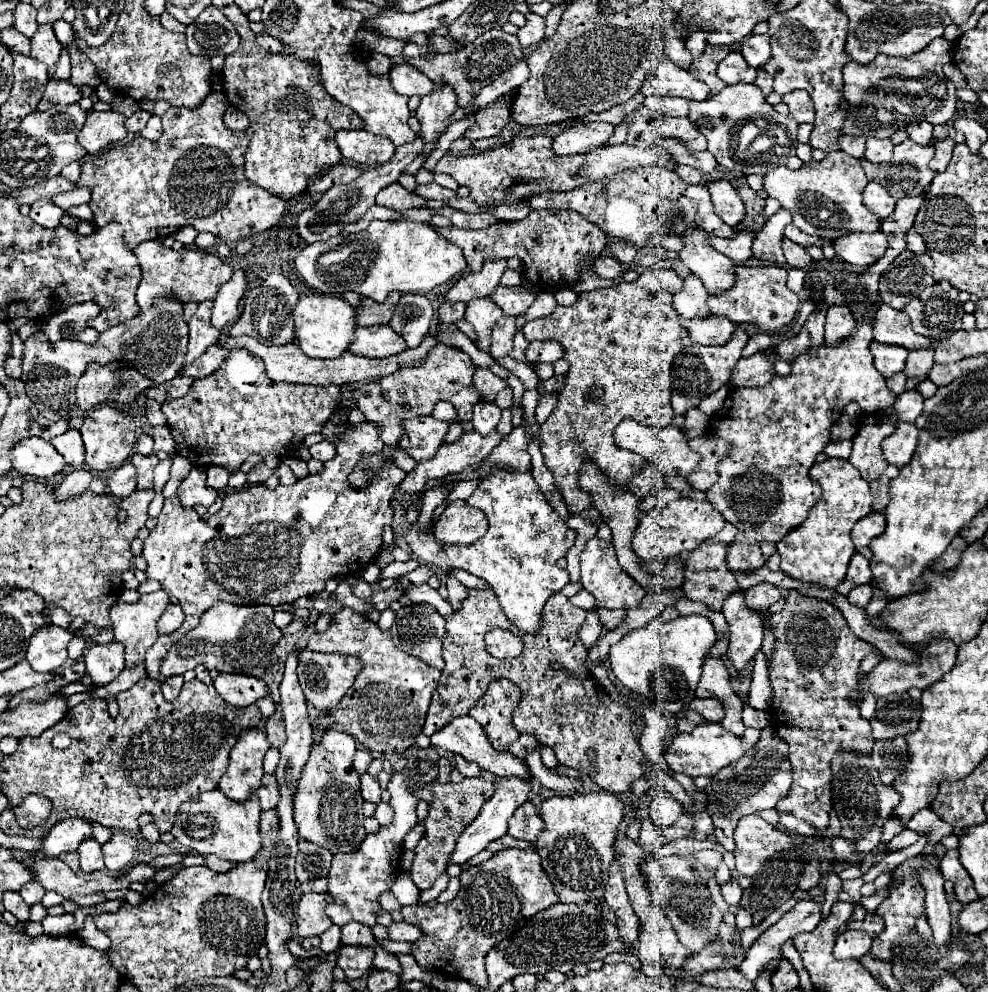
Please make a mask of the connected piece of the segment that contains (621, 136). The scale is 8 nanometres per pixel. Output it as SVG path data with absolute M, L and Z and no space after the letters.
M620 122L620 124L616 124L614 136L612 136L612 140L608 140L608 146L614 146L614 144L622 144L622 142L626 142L628 130L630 130L630 122Z

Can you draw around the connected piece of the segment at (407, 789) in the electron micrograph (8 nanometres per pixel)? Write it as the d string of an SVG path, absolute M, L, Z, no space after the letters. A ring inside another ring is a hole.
M416 760L412 770L402 770L402 772L392 774L388 792L390 792L390 806L394 808L394 820L390 824L386 824L386 828L380 826L378 832L366 834L366 840L362 840L358 852L334 854L332 868L328 874L328 892L334 898L334 904L330 904L326 908L326 912L334 924L344 926L344 924L356 920L366 926L376 926L378 916L384 912L378 898L386 890L390 890L392 882L396 880L396 872L400 872L402 840L418 824L416 806L418 806L420 798L414 794L414 788L432 770L432 766L434 766L434 762L430 762L430 760Z

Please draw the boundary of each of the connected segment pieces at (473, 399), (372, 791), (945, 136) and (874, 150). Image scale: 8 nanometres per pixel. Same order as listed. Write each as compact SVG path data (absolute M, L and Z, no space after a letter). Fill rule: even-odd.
M440 342L438 346L434 346L428 352L428 358L424 362L420 362L418 366L402 368L402 370L394 372L392 376L384 376L384 378L366 382L360 390L360 398L356 404L368 422L380 424L382 442L388 446L394 446L394 444L398 444L398 440L402 436L400 420L432 414L438 400L448 400L454 404L458 423L471 421L472 408L480 400L480 396L472 384L472 374L474 374L474 364L472 364L470 356L458 348L450 348Z
M362 774L360 782L362 782L360 792L362 792L364 800L370 800L370 802L378 804L378 800L380 800L380 784L378 784L378 780L374 776L370 776L370 774Z
M934 126L934 138L936 140L954 140L956 144L964 142L962 132L956 132L952 126Z
M868 138L866 142L866 158L870 162L886 162L892 156L894 144L890 140L880 140L880 138Z

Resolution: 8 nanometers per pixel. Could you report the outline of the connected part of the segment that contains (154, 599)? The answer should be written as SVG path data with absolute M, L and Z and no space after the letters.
M164 590L152 592L142 596L138 602L134 604L126 604L126 602L116 602L110 608L110 618L112 618L112 630L114 630L114 640L118 644L124 646L124 658L126 658L126 668L138 666L144 662L146 650L156 642L158 638L158 630L156 630L156 622L162 616L162 612L166 610L166 606L170 604L170 598Z

